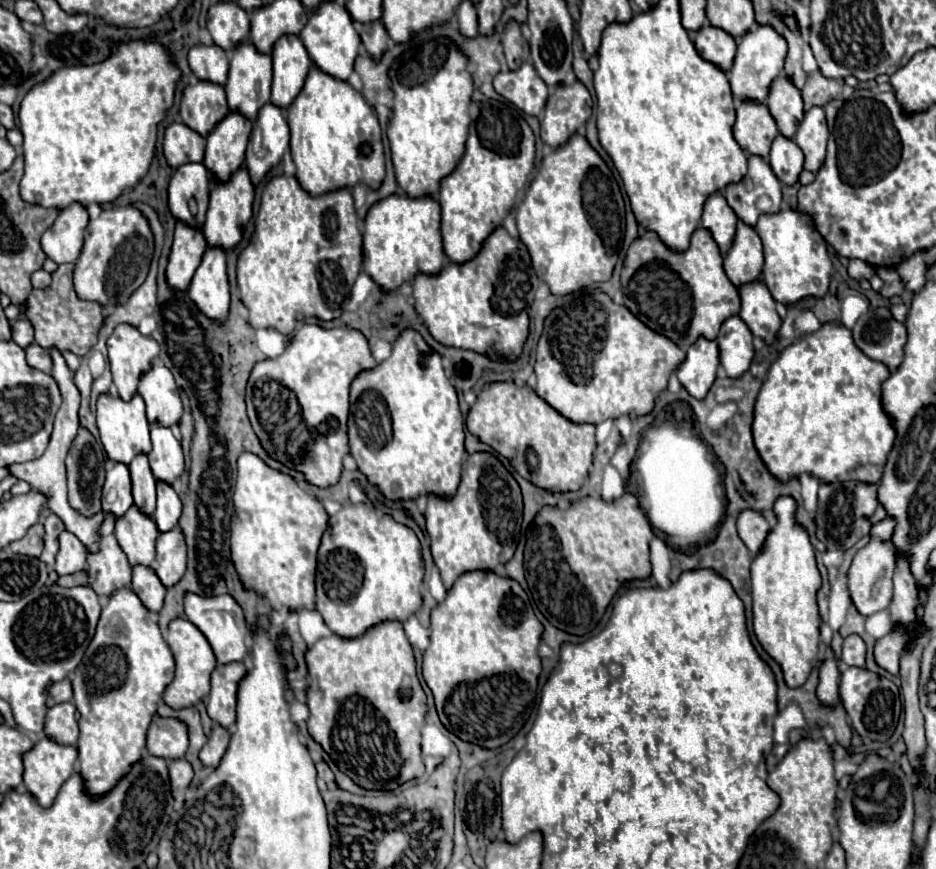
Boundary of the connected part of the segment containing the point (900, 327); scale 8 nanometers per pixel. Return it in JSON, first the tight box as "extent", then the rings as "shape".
{"extent":[852,312,908,370],"shape":[[[890,312],[890,320],[888,320],[888,314],[862,314],[854,328],[852,328],[852,334],[854,334],[854,340],[856,340],[856,346],[866,354],[870,356],[872,360],[878,360],[878,362],[884,362],[890,370],[896,370],[904,358],[904,344],[908,340],[908,334],[906,334],[906,326],[904,322],[896,322],[892,318],[892,312]]]}

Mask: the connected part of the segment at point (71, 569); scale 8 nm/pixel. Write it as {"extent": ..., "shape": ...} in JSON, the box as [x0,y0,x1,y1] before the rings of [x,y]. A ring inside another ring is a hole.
{"extent":[54,530,86,576],"shape":[[[68,530],[60,532],[60,552],[56,556],[54,570],[64,576],[64,574],[74,574],[86,568],[86,550],[84,544]]]}

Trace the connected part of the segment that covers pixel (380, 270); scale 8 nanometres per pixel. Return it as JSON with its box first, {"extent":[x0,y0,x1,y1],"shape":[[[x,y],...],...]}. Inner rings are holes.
{"extent":[364,194,444,288],"shape":[[[390,194],[370,206],[364,218],[364,270],[382,286],[396,288],[418,272],[436,274],[444,266],[440,236],[440,204],[432,196],[410,198]]]}

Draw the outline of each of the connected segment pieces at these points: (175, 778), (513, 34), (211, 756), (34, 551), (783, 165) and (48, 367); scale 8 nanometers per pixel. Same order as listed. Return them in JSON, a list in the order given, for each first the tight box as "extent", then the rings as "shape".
[{"extent":[168,758,194,802],"shape":[[[176,758],[176,760],[168,760],[168,770],[170,770],[170,784],[172,784],[172,796],[182,802],[184,800],[184,792],[194,776],[194,770],[190,766],[188,760],[184,758]]]},{"extent":[502,20,530,68],"shape":[[[510,20],[504,26],[504,34],[502,34],[502,48],[504,48],[504,56],[508,62],[508,68],[518,68],[524,60],[524,56],[530,54],[528,42],[520,32],[520,24],[516,20]]]},{"extent":[200,722,230,768],"shape":[[[214,722],[210,738],[208,738],[208,742],[204,744],[204,748],[200,750],[200,760],[202,760],[202,764],[214,768],[214,766],[222,760],[226,748],[228,748],[228,742],[230,742],[230,732],[228,732],[224,726],[220,726],[220,724]]]},{"extent":[10,524,44,558],"shape":[[[34,524],[22,540],[10,544],[12,552],[22,554],[22,556],[32,556],[32,558],[38,558],[42,554],[42,548],[44,548],[44,526],[42,524]]]},{"extent":[768,134,804,184],"shape":[[[778,134],[772,142],[768,162],[782,184],[794,184],[802,172],[804,156],[794,140]]]},{"extent":[26,342,52,374],"shape":[[[36,342],[26,346],[26,362],[40,372],[46,372],[46,374],[52,372],[52,360],[48,360],[48,350]]]}]

